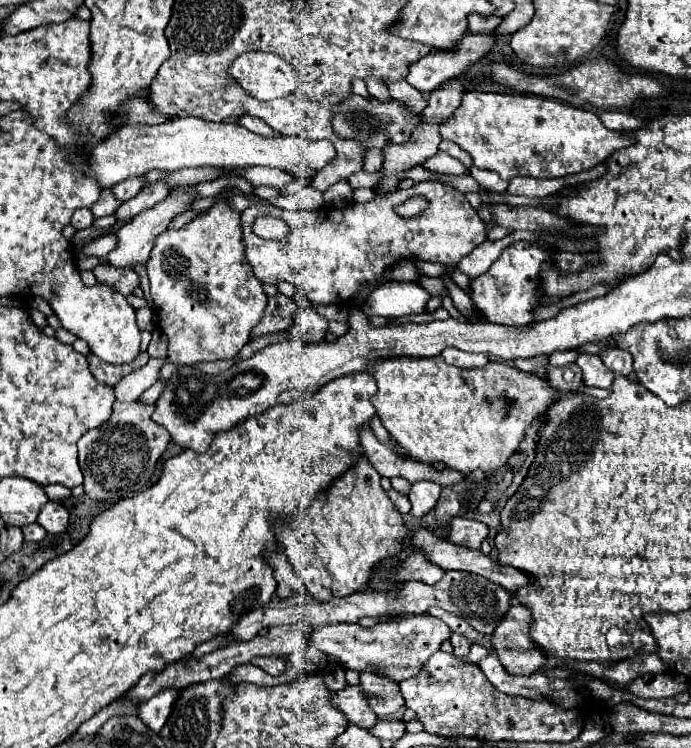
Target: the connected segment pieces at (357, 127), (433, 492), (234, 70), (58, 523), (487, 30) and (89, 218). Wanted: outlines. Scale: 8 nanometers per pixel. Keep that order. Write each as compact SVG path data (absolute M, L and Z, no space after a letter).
M357 94L343 100L337 106L335 116L333 116L333 130L337 136L353 138L353 140L359 140L361 144L365 142L365 146L369 146L369 148L385 148L385 146L393 146L393 144L403 144L405 140L409 140L411 130L417 124L419 124L419 116L413 116L401 102L391 100L391 102L383 104L375 98L367 100Z
M415 482L407 494L411 502L411 514L415 518L423 518L427 512L431 512L437 504L441 486L435 482Z
M267 52L241 54L231 64L229 78L259 100L281 98L297 88L295 70L277 54Z
M47 502L41 508L41 514L37 516L37 522L49 532L49 534L59 534L67 528L69 524L69 512L65 510L63 504L59 502Z
M469 14L469 32L473 34L491 34L501 24L499 16L481 16L481 14Z
M79 208L79 210L75 210L75 214L73 214L73 218L71 218L71 226L73 226L75 230L85 230L85 228L89 228L91 224L93 224L93 214L91 214L89 208Z

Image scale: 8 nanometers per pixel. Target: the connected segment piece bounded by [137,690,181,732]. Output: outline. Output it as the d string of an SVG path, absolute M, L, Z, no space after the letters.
M165 690L165 694L157 694L157 698L143 702L139 706L139 714L137 714L139 720L145 722L145 726L149 726L149 730L159 732L173 710L173 702L177 702L177 694L181 694L181 690Z

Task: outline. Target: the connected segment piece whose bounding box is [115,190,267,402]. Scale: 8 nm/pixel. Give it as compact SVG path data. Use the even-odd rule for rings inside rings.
M225 190L217 204L211 206L203 216L195 218L181 230L165 230L151 250L147 262L147 274L151 284L151 298L155 304L155 314L159 330L169 338L169 358L167 360L149 360L149 364L137 372L127 374L115 386L115 398L121 402L135 402L143 390L157 382L159 368L165 362L173 364L197 364L197 362L215 362L215 360L233 360L239 350L249 342L251 330L261 322L263 310L267 306L267 296L261 288L261 282L255 278L253 270L245 262L245 246L241 244L241 218L239 212L233 212L227 204L229 192Z

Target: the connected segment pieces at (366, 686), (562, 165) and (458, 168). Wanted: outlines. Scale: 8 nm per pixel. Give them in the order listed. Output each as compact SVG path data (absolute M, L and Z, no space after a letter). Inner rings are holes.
M363 672L361 690L369 696L369 704L377 712L377 716L391 716L405 706L405 700L399 692L399 684L381 674Z
M467 92L461 100L461 106L455 114L441 124L441 136L455 142L465 150L477 168L495 170L501 178L511 180L515 176L531 178L561 178L569 174L579 174L601 164L615 150L627 148L633 144L633 136L625 136L613 130L607 130L599 116L581 108L565 106L551 98L541 96L509 96L509 94L485 94L485 92Z
M437 152L431 160L423 162L423 168L433 172L435 176L463 176L469 174L469 168L463 166L457 158L449 156L447 152Z

